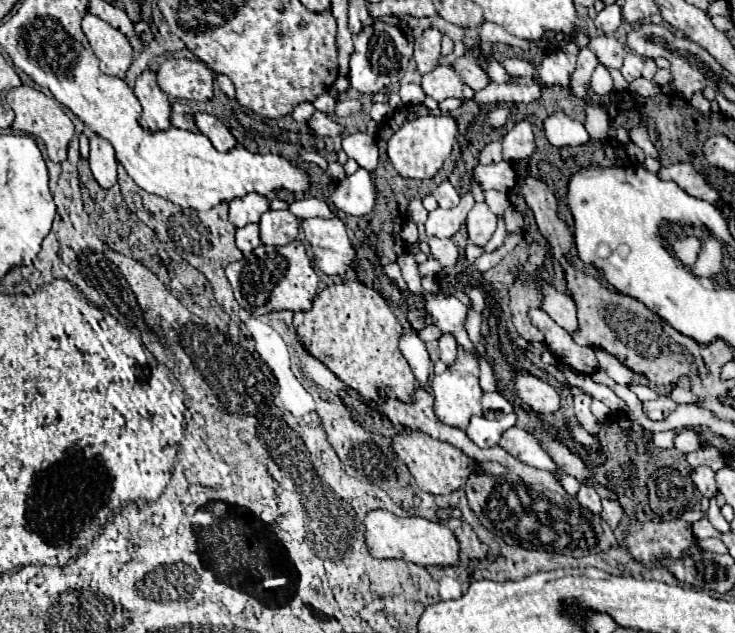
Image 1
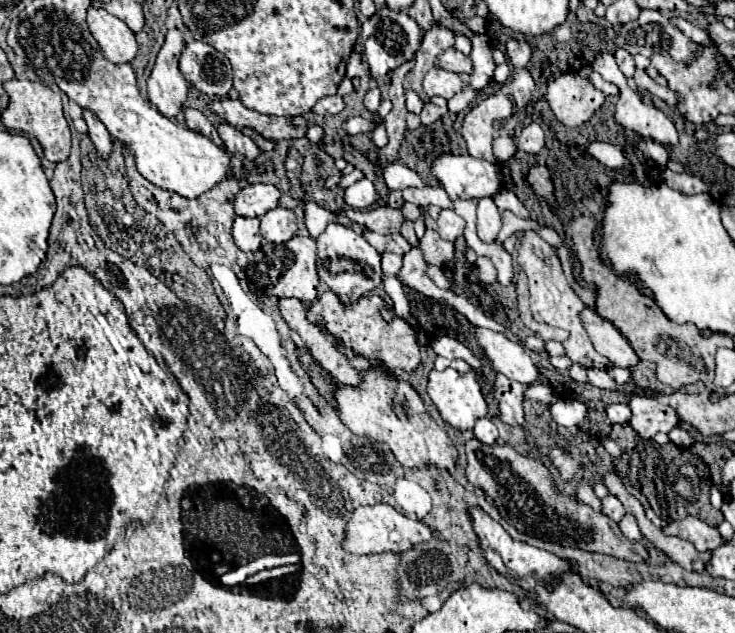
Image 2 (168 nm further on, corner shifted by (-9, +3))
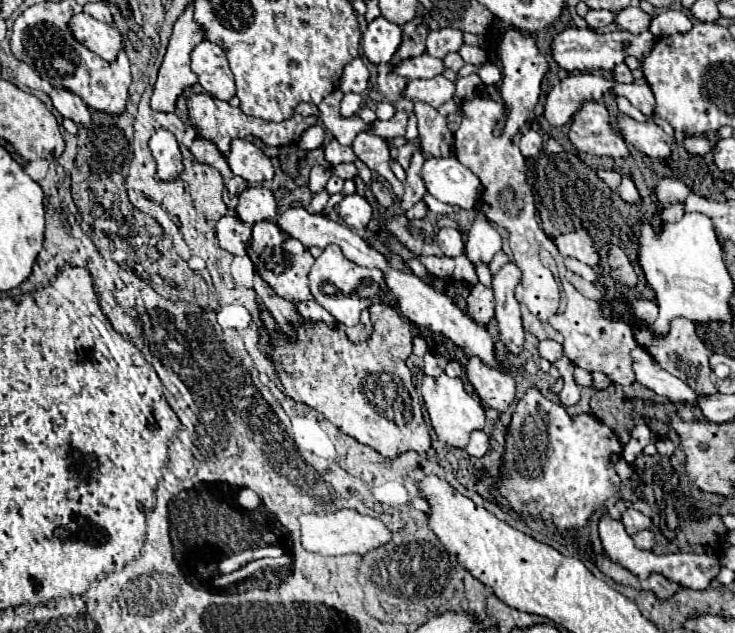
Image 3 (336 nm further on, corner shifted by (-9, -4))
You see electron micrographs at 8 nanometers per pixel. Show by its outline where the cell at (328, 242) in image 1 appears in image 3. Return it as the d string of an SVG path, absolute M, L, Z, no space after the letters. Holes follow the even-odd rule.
M331 244L323 250L323 254L315 260L309 270L309 288L311 296L343 326L355 326L359 322L359 314L375 302L381 302L387 292L385 280L377 268L361 268L351 260L345 260L341 248Z

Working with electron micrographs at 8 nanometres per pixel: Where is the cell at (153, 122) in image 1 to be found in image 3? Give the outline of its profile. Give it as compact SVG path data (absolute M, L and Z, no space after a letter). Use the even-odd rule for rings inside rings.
M191 2L191 4L187 4L187 8L183 10L183 14L177 18L177 22L175 22L175 26L173 26L173 34L171 34L171 38L169 38L167 54L165 54L163 64L161 64L161 68L159 68L159 78L157 78L153 96L151 96L151 108L153 108L153 110L173 112L173 110L175 110L177 96L179 96L185 88L189 88L191 84L197 82L197 76L195 76L195 72L191 70L191 52L193 52L193 48L195 48L203 38L205 38L205 32L203 32L203 26L193 20L193 2Z

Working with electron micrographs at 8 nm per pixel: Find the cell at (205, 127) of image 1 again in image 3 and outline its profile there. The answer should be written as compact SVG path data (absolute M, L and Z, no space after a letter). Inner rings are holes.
M233 140L227 158L231 170L247 182L267 182L275 176L275 166L269 156L247 140Z

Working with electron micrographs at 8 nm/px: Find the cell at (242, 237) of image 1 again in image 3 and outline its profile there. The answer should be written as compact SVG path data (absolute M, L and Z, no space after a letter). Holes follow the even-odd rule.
M227 214L217 222L217 240L219 246L235 256L247 256L245 246L251 242L251 226L241 222L239 218Z

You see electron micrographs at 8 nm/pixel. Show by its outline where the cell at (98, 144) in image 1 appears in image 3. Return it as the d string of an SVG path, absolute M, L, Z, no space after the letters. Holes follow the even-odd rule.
M53 88L53 90L49 92L49 98L51 98L55 110L57 110L61 116L71 118L75 124L79 124L79 120L81 120L81 124L85 124L85 126L91 124L89 108L87 108L85 102L83 102L77 94L73 94L71 90Z

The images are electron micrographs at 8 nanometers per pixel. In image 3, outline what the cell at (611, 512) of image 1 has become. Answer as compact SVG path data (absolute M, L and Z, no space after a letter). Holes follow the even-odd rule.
M645 530L645 532L635 534L635 536L633 536L633 540L635 540L637 548L641 548L641 550L651 550L651 548L655 546L655 536L653 536L653 532L651 532L651 530Z

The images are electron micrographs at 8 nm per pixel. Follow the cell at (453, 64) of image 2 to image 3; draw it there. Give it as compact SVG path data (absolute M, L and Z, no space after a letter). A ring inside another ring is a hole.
M427 52L409 60L403 60L399 64L387 64L391 72L407 78L407 80L415 80L415 78L433 78L437 74L443 72L445 64L439 58L429 56Z

